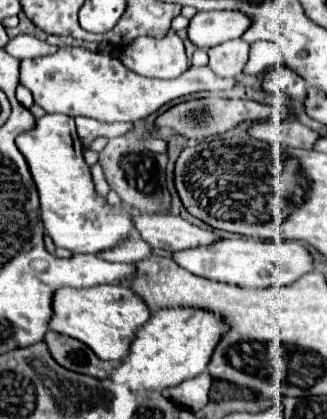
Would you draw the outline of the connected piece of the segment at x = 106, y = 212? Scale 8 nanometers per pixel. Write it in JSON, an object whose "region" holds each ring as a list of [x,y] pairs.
{"region":[[[45,114],[37,120],[37,126],[33,130],[17,138],[17,148],[25,154],[31,176],[37,184],[41,200],[41,220],[55,246],[67,248],[73,254],[97,256],[105,250],[115,248],[127,238],[139,236],[133,226],[131,214],[121,206],[111,206],[107,198],[97,194],[71,116]]]}

